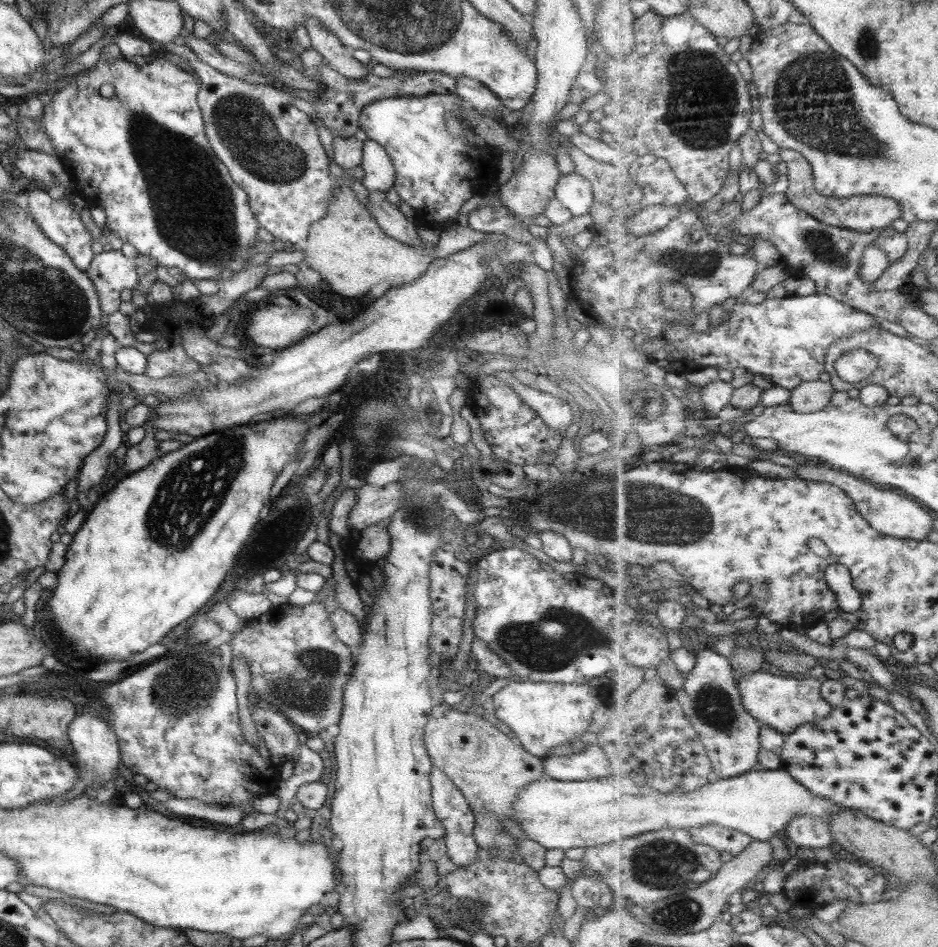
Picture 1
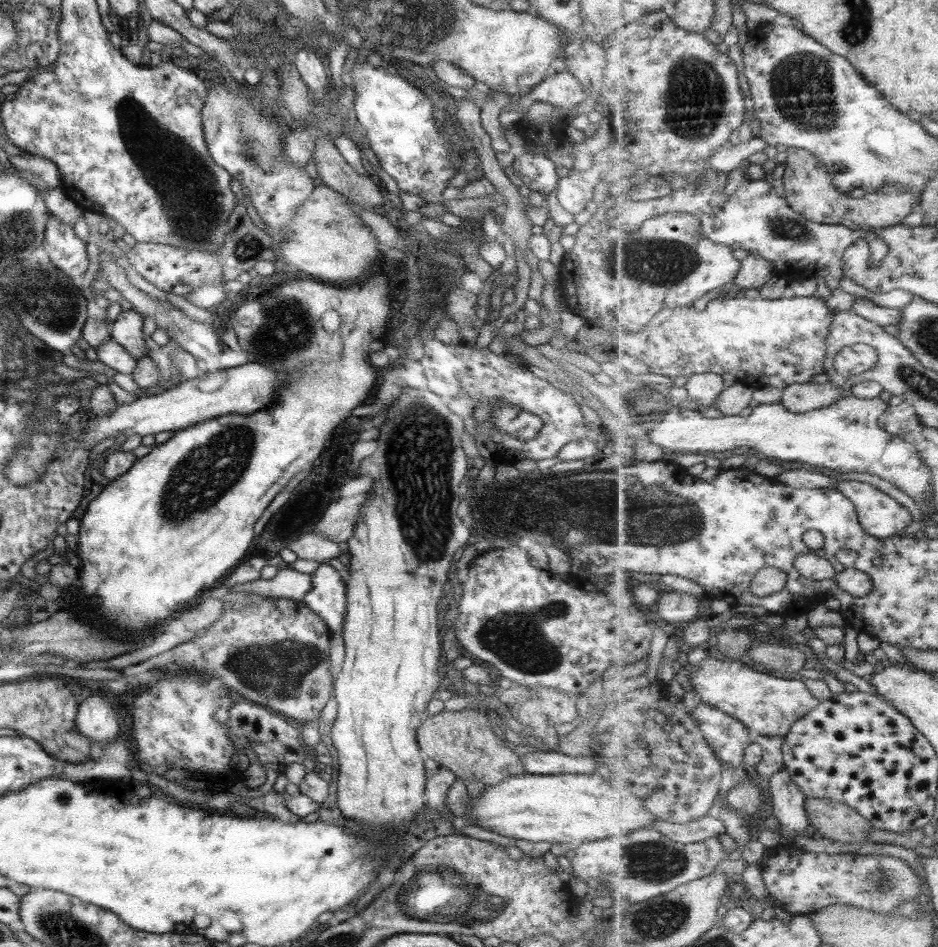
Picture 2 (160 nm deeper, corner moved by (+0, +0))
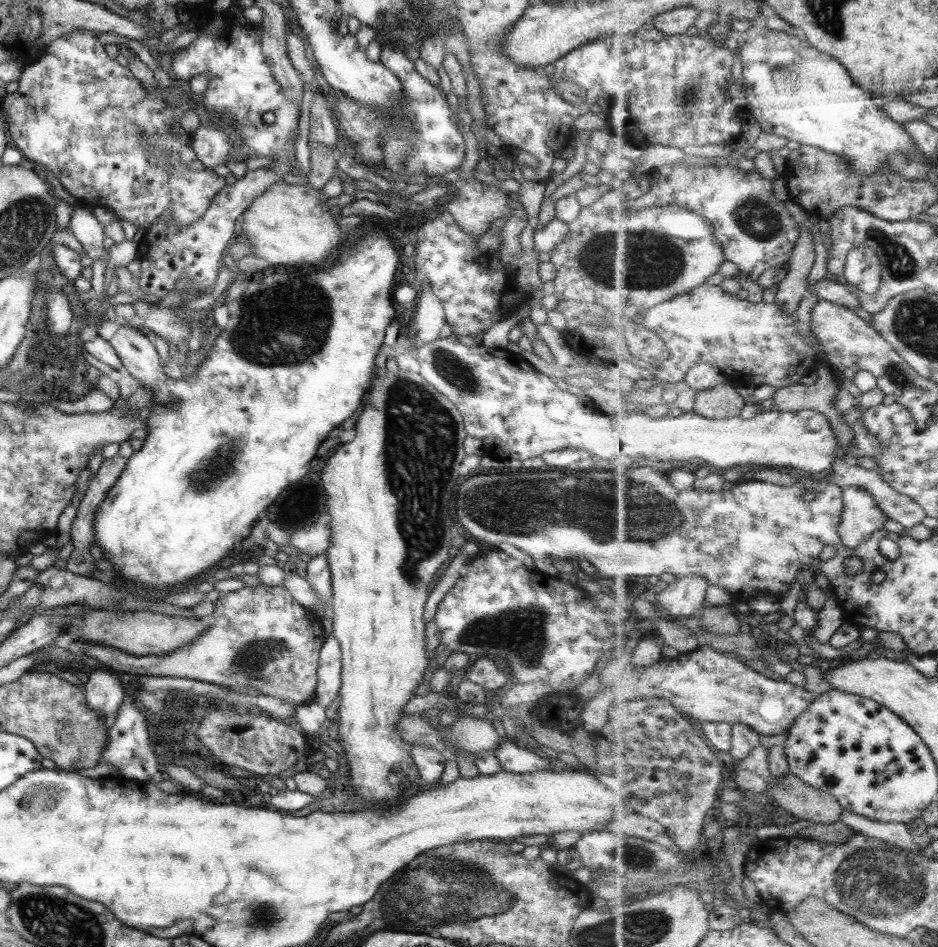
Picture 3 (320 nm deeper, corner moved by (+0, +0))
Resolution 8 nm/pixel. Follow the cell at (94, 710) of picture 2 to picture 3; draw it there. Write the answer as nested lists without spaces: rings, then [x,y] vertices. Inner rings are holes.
[[[94,669],[84,684],[85,706],[93,714],[116,715],[125,694],[121,682],[110,669]]]

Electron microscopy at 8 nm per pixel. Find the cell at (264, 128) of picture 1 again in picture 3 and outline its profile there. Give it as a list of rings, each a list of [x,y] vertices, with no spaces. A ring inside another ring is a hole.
[[[209,122],[199,124],[191,136],[191,145],[197,160],[201,161],[204,168],[212,169],[217,164],[224,164],[228,156],[235,157],[227,134]]]

